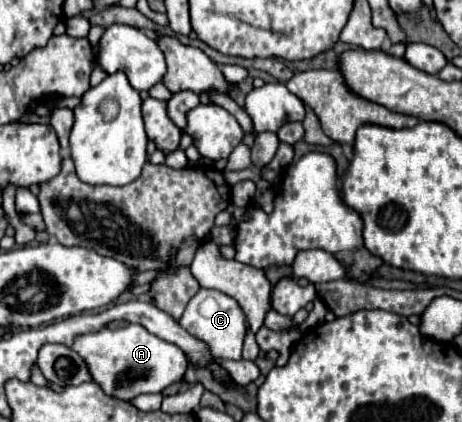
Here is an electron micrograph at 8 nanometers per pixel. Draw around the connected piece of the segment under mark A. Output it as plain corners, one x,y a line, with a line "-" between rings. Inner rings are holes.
128,324
124,328
104,328
100,332
94,332
94,334
80,334
76,336
74,340
74,346
72,346
82,358
84,362
88,364
90,368
90,374
94,378
94,382
100,384
100,388
112,396
112,398
118,398
118,400
130,400
138,394
158,394
162,392
166,386
170,384
176,384
184,378
184,372
186,372
186,356
184,352
174,346
174,344
168,344
166,340
150,334
144,326
140,324

